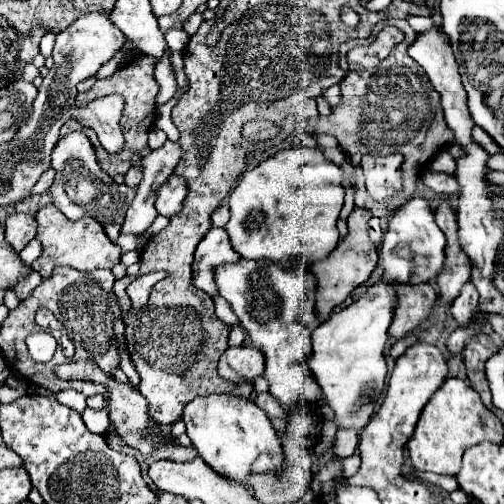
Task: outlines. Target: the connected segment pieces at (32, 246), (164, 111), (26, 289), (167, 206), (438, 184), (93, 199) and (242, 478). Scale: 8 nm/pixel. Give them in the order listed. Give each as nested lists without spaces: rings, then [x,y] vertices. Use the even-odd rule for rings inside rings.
[[[33,239],[33,241],[23,249],[23,253],[19,253],[19,257],[21,257],[21,261],[23,261],[25,267],[31,267],[31,259],[37,257],[39,253],[41,253],[41,243],[39,243],[37,239]]]
[[[174,96],[166,104],[159,106],[157,108],[157,114],[160,115],[159,118],[157,116],[155,123],[159,129],[162,129],[166,133],[167,138],[174,142],[178,141],[180,132],[177,130],[175,124],[171,119],[171,111],[173,107],[178,103],[178,101],[179,98],[177,96]]]
[[[31,269],[31,273],[29,273],[27,277],[23,277],[23,281],[19,281],[19,285],[17,285],[13,291],[17,293],[19,299],[23,299],[23,297],[29,297],[29,293],[31,293],[39,283],[41,283],[41,275]]]
[[[171,175],[169,181],[159,189],[159,197],[155,201],[155,209],[165,217],[175,217],[181,213],[183,201],[187,197],[185,179],[179,175]]]
[[[427,173],[425,179],[423,179],[423,183],[425,183],[431,191],[443,193],[443,195],[447,195],[447,197],[459,193],[459,185],[457,185],[455,177],[449,177],[449,175],[445,175],[445,173]]]
[[[71,133],[59,139],[51,157],[53,157],[53,169],[57,171],[55,181],[49,189],[53,205],[69,219],[81,219],[81,217],[97,219],[105,227],[109,239],[115,241],[121,231],[125,211],[135,197],[135,189],[113,183],[113,179],[101,171],[95,159],[95,149],[85,133]]]
[[[209,395],[195,397],[189,401],[183,409],[183,421],[185,421],[185,433],[189,435],[193,447],[197,453],[205,459],[207,465],[211,465],[217,473],[235,479],[239,485],[247,485],[247,475],[253,473],[269,473],[283,465],[283,451],[281,441],[275,429],[271,427],[271,421],[267,419],[265,411],[261,411],[251,399],[233,397],[233,395]]]

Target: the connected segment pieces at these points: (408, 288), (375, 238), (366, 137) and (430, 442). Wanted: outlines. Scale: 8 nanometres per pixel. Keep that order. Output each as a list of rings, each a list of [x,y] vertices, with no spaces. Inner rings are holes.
[[[395,281],[395,293],[399,297],[399,305],[395,305],[395,317],[389,329],[393,337],[405,337],[411,333],[433,309],[437,301],[437,293],[433,283],[427,285],[399,285]]]
[[[373,217],[371,221],[369,221],[369,239],[371,239],[371,243],[377,247],[377,245],[381,245],[381,241],[383,241],[383,231],[381,231],[381,227],[379,227],[379,217]]]
[[[395,49],[389,53],[385,61],[381,61],[375,69],[361,69],[361,71],[349,71],[347,77],[341,81],[341,85],[351,85],[343,91],[343,101],[339,107],[333,109],[329,117],[317,115],[308,122],[308,132],[317,136],[319,134],[333,135],[341,149],[351,157],[355,165],[359,165],[363,155],[391,155],[401,153],[403,159],[403,173],[407,171],[421,171],[425,163],[445,145],[453,143],[455,135],[449,127],[445,127],[443,109],[439,103],[439,93],[433,89],[431,81],[423,73],[421,65],[407,55],[403,49]]]
[[[445,379],[445,383],[435,391],[431,401],[425,405],[413,437],[407,443],[413,467],[419,471],[433,471],[443,475],[457,475],[461,469],[461,457],[465,449],[481,443],[501,443],[503,425],[501,421],[483,405],[479,393],[469,387],[463,379]]]

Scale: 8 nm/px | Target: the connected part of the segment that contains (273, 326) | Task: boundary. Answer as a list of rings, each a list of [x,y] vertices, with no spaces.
[[[249,261],[219,265],[215,269],[219,295],[227,299],[239,323],[249,333],[254,347],[265,353],[267,367],[263,377],[285,409],[293,409],[301,397],[321,403],[321,389],[309,373],[305,361],[311,355],[311,335],[321,325],[315,313],[315,275],[307,267],[285,269],[273,261]]]

